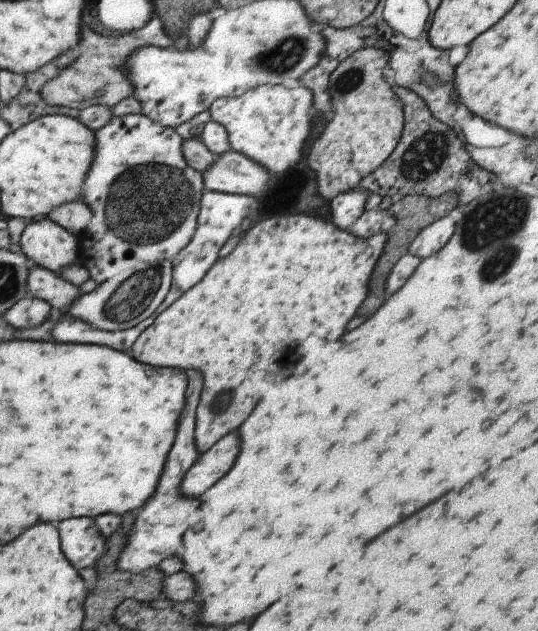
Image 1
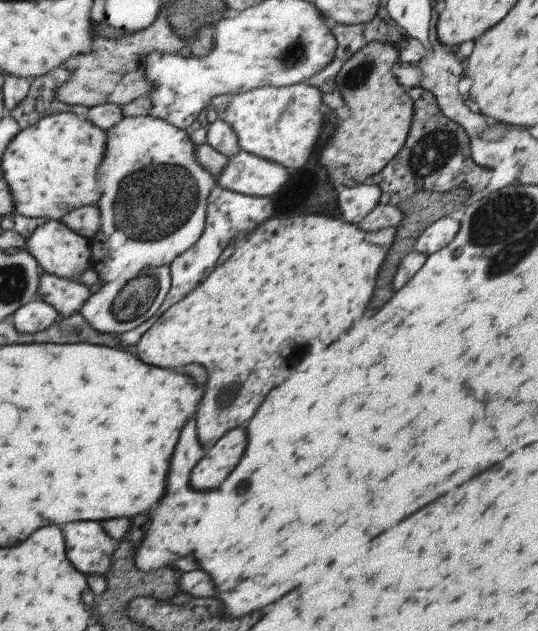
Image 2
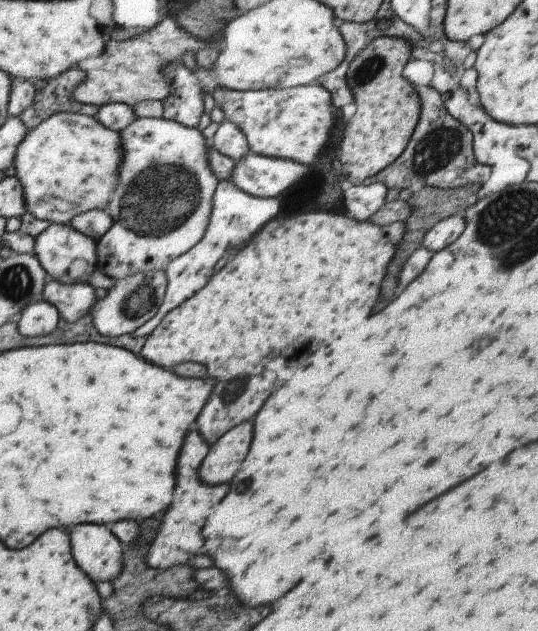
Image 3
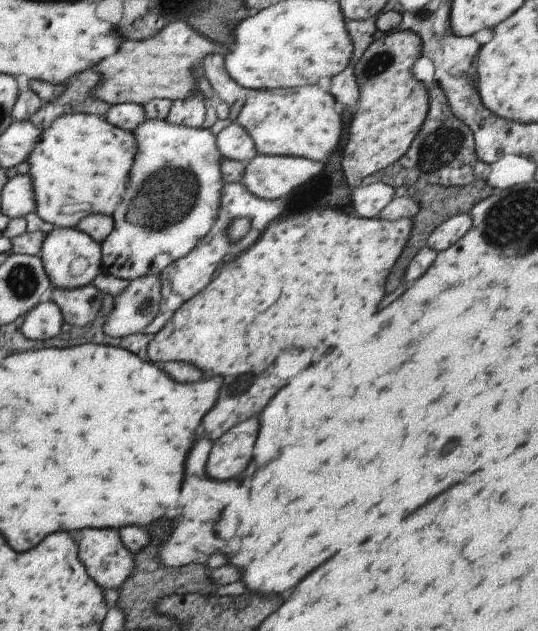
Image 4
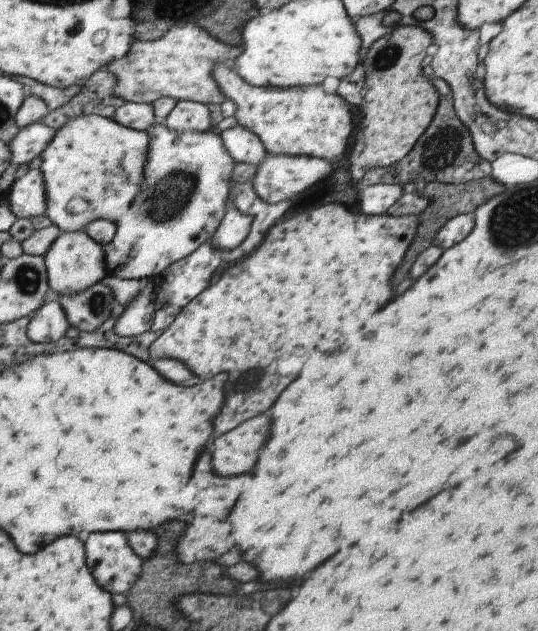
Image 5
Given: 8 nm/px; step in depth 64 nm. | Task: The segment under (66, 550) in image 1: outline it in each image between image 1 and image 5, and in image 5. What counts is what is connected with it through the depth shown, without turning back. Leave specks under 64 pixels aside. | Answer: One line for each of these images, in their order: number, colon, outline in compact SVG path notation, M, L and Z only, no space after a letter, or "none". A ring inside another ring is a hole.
2: M99 522L65 524L63 540L67 560L85 578L87 574L97 574L101 578L109 570L111 556L119 544L103 532Z
3: M75 526L69 534L69 552L75 562L75 566L91 580L91 582L109 582L115 580L121 574L123 568L123 544L117 542L117 538L111 534L107 526Z
4: M83 530L77 546L77 558L85 566L87 578L101 590L117 590L133 570L131 552L119 540L117 530Z
5: M103 532L103 534L89 534L85 540L85 566L91 570L91 578L95 578L95 584L105 590L107 594L127 594L127 590L133 586L133 582L141 574L143 560L131 552L125 534L121 532Z

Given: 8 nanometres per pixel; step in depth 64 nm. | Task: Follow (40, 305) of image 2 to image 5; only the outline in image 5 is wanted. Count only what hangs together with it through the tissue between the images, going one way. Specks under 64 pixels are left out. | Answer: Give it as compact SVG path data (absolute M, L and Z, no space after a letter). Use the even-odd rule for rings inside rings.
M49 300L47 304L41 304L27 322L25 334L33 344L51 344L65 336L65 330L69 328L67 318L59 306L57 300Z

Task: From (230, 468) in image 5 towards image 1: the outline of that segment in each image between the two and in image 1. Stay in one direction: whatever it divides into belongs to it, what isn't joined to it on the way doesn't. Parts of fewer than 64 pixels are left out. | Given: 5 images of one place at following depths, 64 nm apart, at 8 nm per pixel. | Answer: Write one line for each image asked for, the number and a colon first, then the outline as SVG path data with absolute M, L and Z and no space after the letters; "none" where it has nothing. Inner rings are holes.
1: M229 432L189 466L183 482L179 484L181 492L185 496L199 498L231 468L237 452L239 452L239 438L235 432Z
2: M241 426L229 430L193 466L191 486L217 488L225 480L225 476L235 468L235 464L239 462L243 450L245 450L245 442L247 442L247 436Z
3: M251 420L225 432L205 454L199 476L207 484L229 482L239 464L243 462L251 442Z
4: M249 418L231 430L227 430L219 440L213 442L205 472L213 478L235 478L239 476L251 460L251 448L257 438L257 418Z

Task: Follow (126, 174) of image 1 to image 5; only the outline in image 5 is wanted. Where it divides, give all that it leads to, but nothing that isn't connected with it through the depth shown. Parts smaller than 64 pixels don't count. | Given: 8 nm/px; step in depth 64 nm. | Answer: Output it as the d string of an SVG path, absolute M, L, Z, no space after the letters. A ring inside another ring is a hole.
M157 122L145 132L149 144L143 180L125 214L117 218L111 242L103 246L105 270L119 280L143 282L155 278L167 266L197 250L201 242L213 238L227 214L231 174L237 164L215 130L169 130Z

